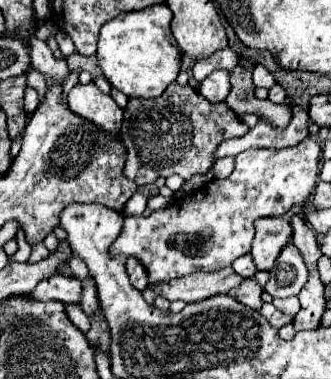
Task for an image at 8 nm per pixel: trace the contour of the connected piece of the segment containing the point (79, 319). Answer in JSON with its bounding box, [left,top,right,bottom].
[64,303,88,331]

